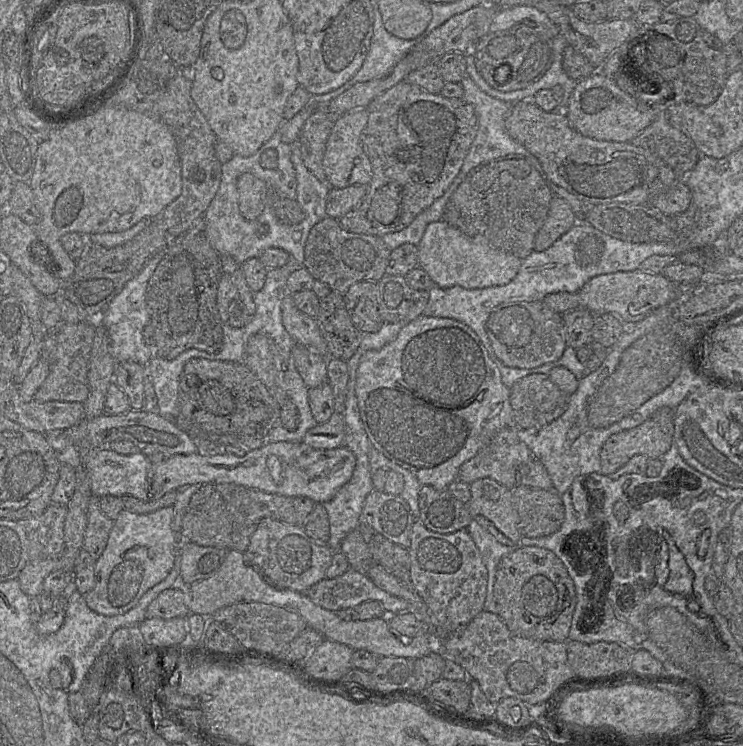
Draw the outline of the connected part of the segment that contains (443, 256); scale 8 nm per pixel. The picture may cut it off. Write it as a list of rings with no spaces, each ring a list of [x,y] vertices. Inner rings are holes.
[[[444,220],[430,223],[418,245],[419,265],[441,288],[461,286],[466,289],[502,286],[518,273],[522,260],[494,247],[483,235],[470,236]]]

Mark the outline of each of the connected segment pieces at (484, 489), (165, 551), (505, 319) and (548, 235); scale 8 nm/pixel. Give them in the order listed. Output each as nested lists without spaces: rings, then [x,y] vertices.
[[[491,478],[470,483],[471,498],[466,504],[472,520],[478,522],[503,545],[513,546],[522,535],[512,490]]]
[[[173,506],[145,514],[138,514],[125,508],[119,513],[109,533],[106,547],[95,561],[95,587],[85,594],[87,606],[91,610],[104,616],[124,614],[137,605],[146,591],[166,578],[175,559],[177,535],[171,528],[173,515]]]
[[[506,302],[490,314],[486,333],[498,358],[513,368],[536,368],[557,361],[567,347],[562,314],[549,309],[543,302]]]
[[[554,195],[546,221],[536,236],[534,251],[542,252],[546,250],[576,223],[576,215],[570,204]]]

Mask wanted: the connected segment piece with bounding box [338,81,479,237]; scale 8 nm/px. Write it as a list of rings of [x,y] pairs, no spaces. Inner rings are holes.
[[[401,81],[376,97],[367,109],[369,119],[361,133],[361,142],[364,152],[371,161],[373,178],[367,187],[363,202],[338,221],[342,228],[350,232],[382,237],[409,226],[419,214],[444,195],[459,174],[477,135],[479,125],[474,107],[462,98],[447,98],[440,93],[429,93],[407,81]],[[392,186],[400,187],[402,190],[399,215],[393,223],[382,224],[374,217],[371,201],[378,191],[390,189]]]

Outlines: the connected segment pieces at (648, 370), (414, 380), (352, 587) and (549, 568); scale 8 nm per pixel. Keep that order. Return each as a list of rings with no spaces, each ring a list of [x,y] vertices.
[[[671,301],[670,303],[656,309],[644,319],[632,324],[625,325],[626,326],[624,327],[622,335],[620,336],[619,340],[609,349],[608,354],[601,366],[595,371],[588,373],[581,380],[579,380],[578,387],[576,391],[570,395],[569,404],[561,416],[559,416],[550,424],[541,428],[518,428],[518,437],[523,443],[527,445],[527,447],[543,464],[552,481],[552,489],[559,495],[562,495],[568,490],[568,488],[571,486],[572,482],[576,477],[589,476],[593,473],[600,473],[601,450],[610,436],[623,430],[628,430],[642,424],[662,407],[678,407],[689,395],[694,393],[696,390],[700,389],[701,387],[708,386],[708,384],[704,383],[703,380],[699,376],[697,376],[690,367],[690,349],[695,343],[698,335],[700,334],[703,325],[687,324],[682,319],[680,319],[679,301]]]
[[[421,315],[406,324],[391,343],[380,349],[367,351],[361,358],[356,380],[360,417],[368,434],[371,447],[377,449],[399,467],[412,473],[422,486],[429,485],[437,490],[446,490],[452,482],[456,481],[460,467],[478,454],[502,429],[515,426],[510,392],[511,390],[502,382],[497,365],[490,358],[480,338],[469,326],[452,318],[425,315]]]
[[[352,568],[335,578],[317,582],[305,593],[315,604],[329,611],[351,608],[370,600],[379,601],[387,615],[410,611],[405,600],[380,589],[367,574]]]
[[[529,546],[502,558],[496,569],[497,615],[516,636],[535,641],[568,641],[577,595],[572,578],[551,551]]]

